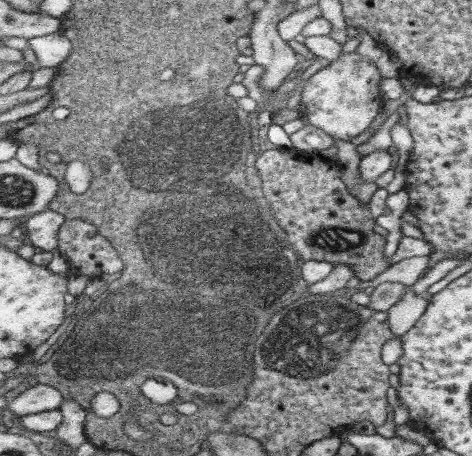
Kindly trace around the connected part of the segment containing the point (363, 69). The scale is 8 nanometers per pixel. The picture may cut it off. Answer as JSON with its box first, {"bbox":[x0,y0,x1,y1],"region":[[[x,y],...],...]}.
{"bbox":[301,51,384,140],"region":[[[357,51],[343,54],[329,66],[317,71],[306,83],[301,96],[303,112],[310,125],[321,129],[334,140],[357,137],[375,121],[384,107],[383,94],[379,90],[380,71],[376,64],[360,56]]]}

